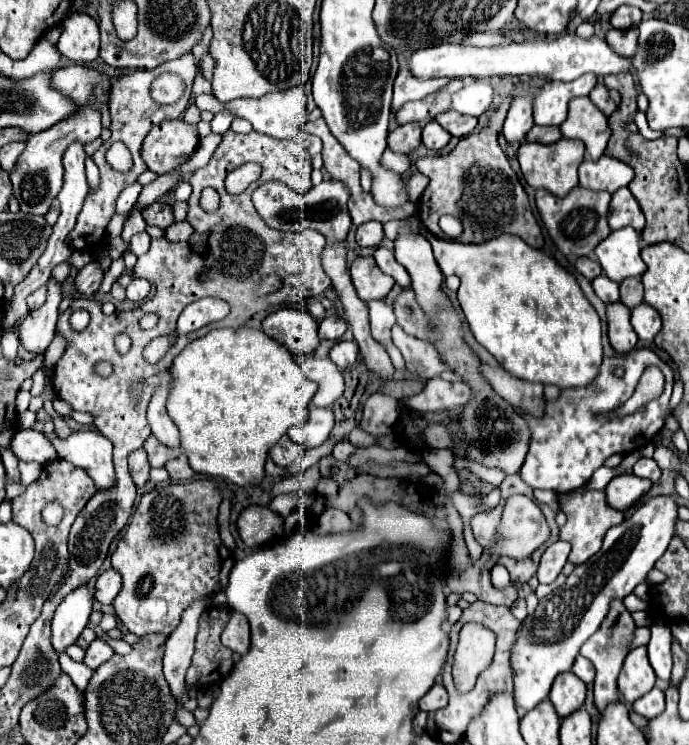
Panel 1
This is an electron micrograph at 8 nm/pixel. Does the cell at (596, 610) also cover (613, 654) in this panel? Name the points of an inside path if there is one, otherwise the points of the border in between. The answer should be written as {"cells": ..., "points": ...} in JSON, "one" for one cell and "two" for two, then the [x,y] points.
{"cells":"two","points":[[579,654],[582,645],[602,626],[604,619],[609,615],[613,602],[623,602]]}

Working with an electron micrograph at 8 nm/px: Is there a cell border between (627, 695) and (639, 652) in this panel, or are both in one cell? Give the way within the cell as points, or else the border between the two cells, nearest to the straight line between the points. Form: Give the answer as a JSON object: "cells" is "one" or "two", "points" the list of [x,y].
{"cells":"one","points":[[638,673]]}

